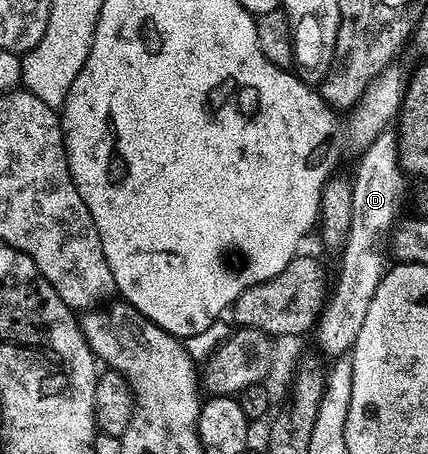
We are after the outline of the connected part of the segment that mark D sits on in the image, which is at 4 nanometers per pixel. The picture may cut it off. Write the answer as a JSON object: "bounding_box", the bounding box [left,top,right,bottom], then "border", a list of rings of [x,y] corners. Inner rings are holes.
{"bounding_box":[316,130,408,358],"border":[[[385,130],[379,133],[368,147],[361,149],[359,156],[362,157],[358,160],[358,169],[352,172],[352,226],[348,230],[346,245],[340,250],[342,266],[338,270],[338,282],[335,286],[333,283],[332,293],[322,308],[316,325],[318,344],[322,347],[323,352],[321,355],[330,356],[329,358],[347,355],[353,349],[356,334],[360,334],[360,326],[364,326],[368,306],[372,306],[372,294],[376,294],[376,286],[380,286],[382,276],[388,270],[388,263],[386,264],[386,256],[388,260],[387,240],[403,215],[403,213],[401,214],[402,195],[405,194],[406,183],[408,183],[408,177],[402,171],[398,161],[398,138],[393,131]]]}

